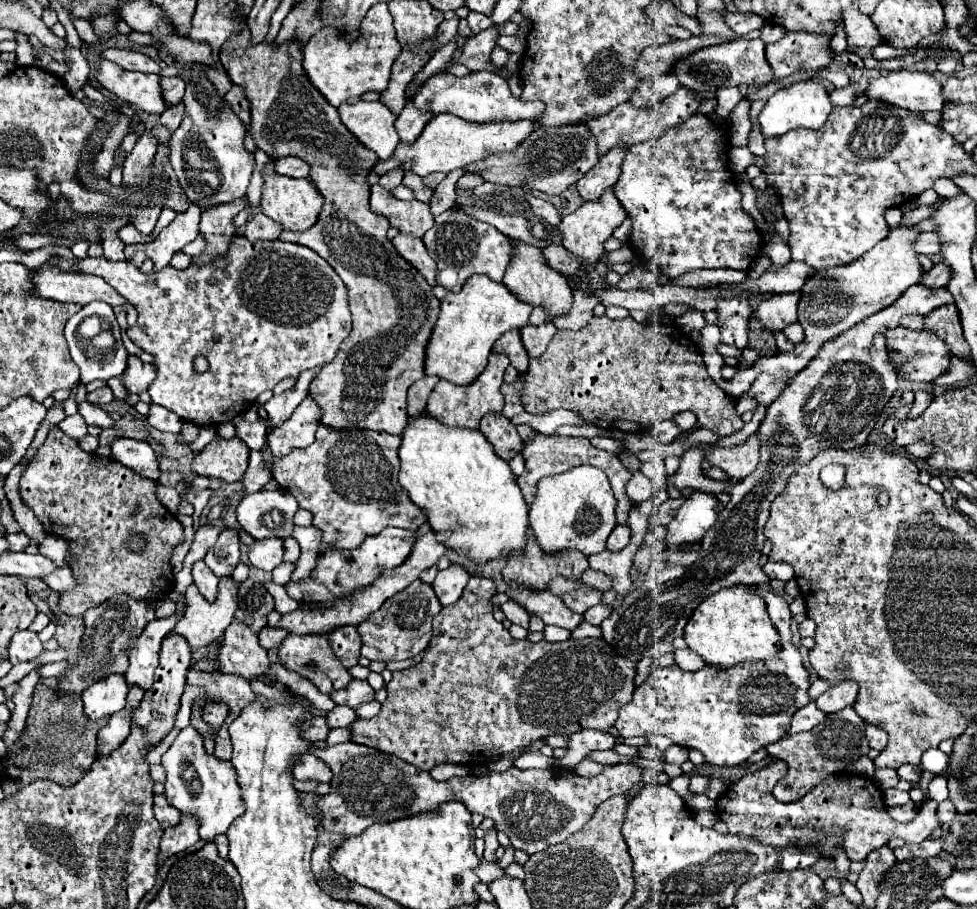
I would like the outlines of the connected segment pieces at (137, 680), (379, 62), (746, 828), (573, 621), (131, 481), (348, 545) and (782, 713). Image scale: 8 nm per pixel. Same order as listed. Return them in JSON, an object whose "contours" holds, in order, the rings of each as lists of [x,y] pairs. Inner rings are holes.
{"contours":[[[[177,602],[178,613],[168,619],[158,619],[148,623],[148,627],[144,629],[144,633],[140,635],[140,639],[136,639],[136,645],[128,649],[128,657],[130,657],[130,667],[124,675],[126,683],[130,687],[140,687],[144,691],[148,691],[152,687],[152,679],[154,679],[154,669],[158,667],[158,653],[160,653],[160,643],[166,637],[166,633],[178,623],[182,618],[181,613],[186,610],[186,604]]],[[[378,3],[364,17],[364,35],[360,35],[356,43],[344,43],[340,31],[320,29],[320,33],[316,33],[302,49],[302,67],[326,101],[334,107],[340,107],[350,97],[360,97],[368,91],[382,93],[388,87],[390,69],[398,53],[400,43],[392,27],[392,15],[386,3]]],[[[778,759],[728,787],[716,801],[716,815],[728,825],[730,833],[746,835],[774,847],[816,847],[820,857],[828,859],[834,859],[836,847],[842,847],[850,861],[864,861],[870,851],[886,845],[894,837],[900,837],[906,843],[922,843],[936,827],[940,827],[936,801],[928,801],[912,823],[898,823],[888,817],[880,787],[874,785],[872,779],[850,773],[830,775],[820,787],[812,789],[796,803],[780,803],[772,795],[772,787],[786,775],[786,771],[788,765]]],[[[508,587],[508,595],[512,595],[514,601],[520,603],[522,607],[526,607],[528,611],[536,613],[546,625],[558,625],[558,627],[564,627],[568,631],[574,631],[584,621],[584,617],[580,613],[570,611],[562,603],[560,597],[556,597],[548,591],[530,593],[530,591],[512,591]]],[[[58,425],[48,431],[44,445],[36,449],[36,455],[28,459],[26,469],[20,477],[20,497],[34,511],[36,519],[44,525],[44,531],[54,537],[62,537],[70,543],[68,551],[72,553],[70,569],[76,579],[76,587],[60,591],[60,611],[70,617],[82,617],[84,611],[102,605],[114,595],[126,593],[132,599],[158,603],[164,595],[174,591],[174,571],[170,557],[176,545],[184,541],[184,527],[176,521],[174,515],[156,499],[156,483],[138,477],[132,469],[124,467],[116,459],[100,457],[96,453],[86,453],[80,449],[78,441],[68,437]],[[130,537],[144,537],[146,547],[142,553],[130,551],[126,541]]],[[[320,425],[316,441],[310,447],[296,449],[284,459],[274,459],[272,475],[278,481],[278,485],[292,493],[302,509],[308,509],[314,515],[312,525],[324,533],[318,547],[318,555],[328,549],[358,549],[366,537],[378,535],[384,527],[416,531],[426,521],[426,515],[420,509],[416,509],[408,493],[398,483],[398,447],[398,435],[378,431],[328,431],[328,427]]],[[[758,585],[750,587],[754,593],[758,593],[766,605],[770,605],[770,619],[774,625],[778,625],[778,633],[782,637],[782,649],[780,655],[774,659],[768,659],[764,663],[740,663],[740,667],[730,667],[728,671],[718,667],[702,667],[696,673],[682,671],[680,667],[656,667],[650,677],[634,691],[634,697],[628,705],[620,709],[620,715],[614,723],[620,737],[632,737],[632,735],[664,735],[672,739],[676,745],[698,749],[704,755],[704,761],[710,765],[720,767],[732,767],[744,763],[752,753],[758,749],[764,749],[770,743],[776,743],[782,739],[788,729],[792,715],[810,703],[808,699],[808,687],[810,687],[810,675],[802,665],[800,651],[790,641],[790,607],[784,595],[774,593],[772,589],[760,589]]]]}

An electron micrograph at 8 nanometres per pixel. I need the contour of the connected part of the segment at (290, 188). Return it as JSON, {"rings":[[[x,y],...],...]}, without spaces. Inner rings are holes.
{"rings":[[[272,161],[264,169],[264,193],[262,193],[262,213],[282,225],[286,231],[306,231],[310,229],[322,211],[322,199],[316,187],[308,179],[288,179],[284,175],[272,173]]]}

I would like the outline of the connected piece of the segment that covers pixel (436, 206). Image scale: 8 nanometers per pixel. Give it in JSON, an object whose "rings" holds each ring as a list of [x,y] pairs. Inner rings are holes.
{"rings":[[[456,169],[448,173],[437,186],[430,200],[431,213],[434,217],[455,206],[456,189],[454,187],[461,176],[462,169]]]}

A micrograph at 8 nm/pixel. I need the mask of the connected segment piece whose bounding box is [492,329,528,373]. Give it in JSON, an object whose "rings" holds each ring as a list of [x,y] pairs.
{"rings":[[[512,329],[512,331],[506,331],[492,347],[492,353],[504,353],[510,363],[520,371],[524,373],[528,369],[528,355],[524,353],[524,345],[520,343],[520,333],[518,329]]]}

